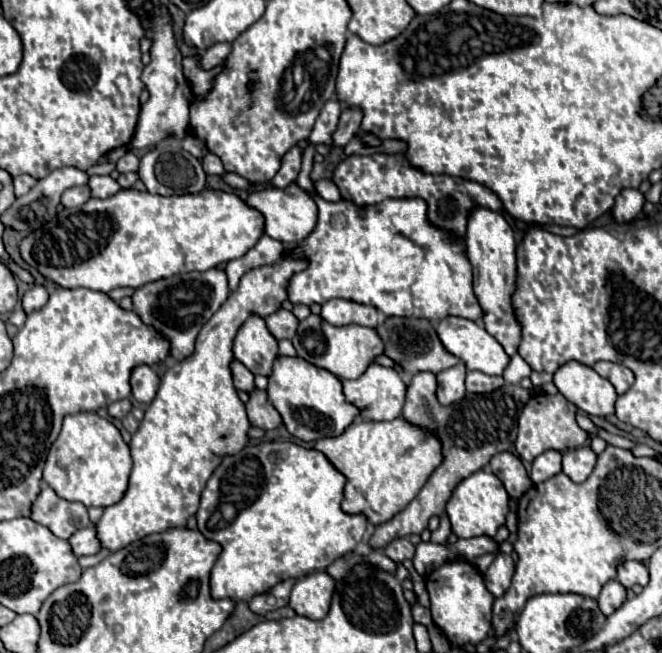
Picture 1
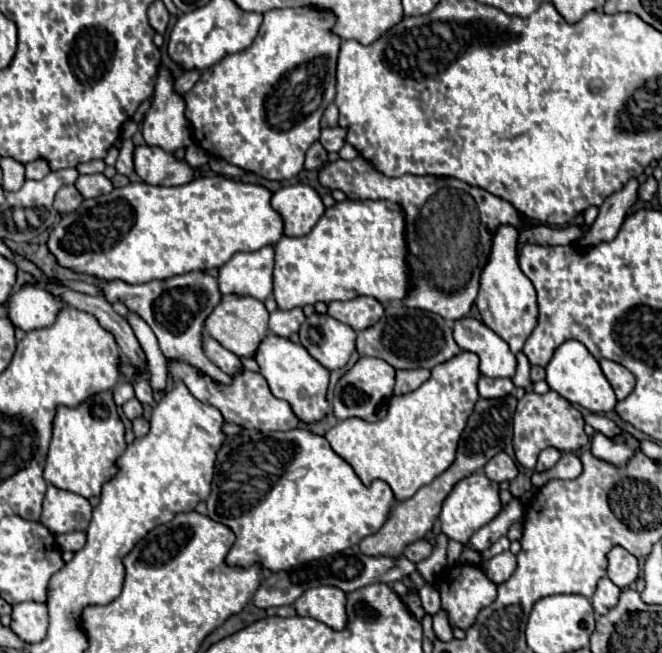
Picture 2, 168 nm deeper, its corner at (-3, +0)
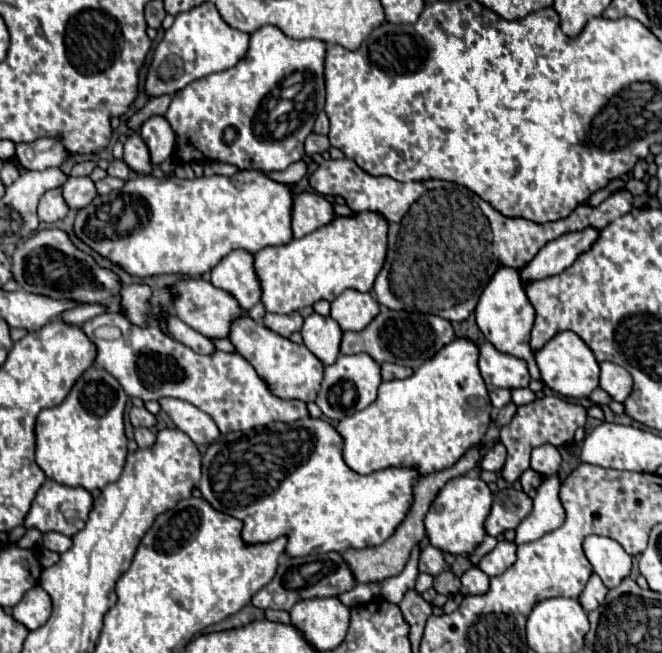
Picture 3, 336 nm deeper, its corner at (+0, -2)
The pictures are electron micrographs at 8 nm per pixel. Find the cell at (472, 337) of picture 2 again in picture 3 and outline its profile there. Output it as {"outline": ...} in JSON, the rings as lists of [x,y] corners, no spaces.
{"outline":[[[490,343],[480,345],[480,373],[488,387],[528,387],[530,373],[524,359],[496,351]]]}

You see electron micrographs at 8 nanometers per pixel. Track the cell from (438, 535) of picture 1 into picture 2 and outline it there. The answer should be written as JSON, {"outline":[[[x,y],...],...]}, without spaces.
{"outline":[[[439,533],[439,535],[435,537],[435,541],[437,541],[437,545],[435,545],[431,557],[425,559],[425,561],[421,561],[421,563],[417,563],[417,571],[419,571],[427,581],[433,581],[437,575],[441,575],[443,569],[445,569],[445,565],[447,565],[445,551],[447,551],[447,541],[449,541],[449,539],[445,539],[445,535]]]}

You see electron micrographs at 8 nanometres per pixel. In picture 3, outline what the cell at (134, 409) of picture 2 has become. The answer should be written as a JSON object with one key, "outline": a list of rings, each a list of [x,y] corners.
{"outline":[[[132,407],[132,411],[130,411],[130,421],[132,421],[132,425],[134,427],[154,427],[156,425],[156,417],[150,413],[150,411],[146,411],[146,409],[138,409],[138,407]]]}

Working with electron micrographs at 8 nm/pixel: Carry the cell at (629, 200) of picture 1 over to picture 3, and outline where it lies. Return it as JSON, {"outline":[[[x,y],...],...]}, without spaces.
{"outline":[[[588,227],[584,231],[566,233],[550,241],[550,245],[544,245],[534,255],[534,261],[530,261],[530,265],[524,265],[522,269],[518,269],[522,283],[540,281],[542,277],[558,275],[562,269],[570,267],[580,253],[588,251],[590,245],[596,241],[596,237],[598,237],[598,229]]]}

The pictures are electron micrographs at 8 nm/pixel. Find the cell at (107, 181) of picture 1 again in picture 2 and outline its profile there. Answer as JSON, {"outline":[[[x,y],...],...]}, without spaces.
{"outline":[[[97,173],[97,175],[81,175],[75,183],[75,187],[79,189],[79,193],[85,197],[85,199],[91,199],[91,197],[99,197],[99,195],[105,195],[109,191],[113,191],[113,183]]]}

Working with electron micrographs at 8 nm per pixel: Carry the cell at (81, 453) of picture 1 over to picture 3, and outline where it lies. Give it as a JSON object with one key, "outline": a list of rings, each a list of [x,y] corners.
{"outline":[[[92,365],[78,377],[74,387],[70,389],[68,397],[52,407],[42,409],[36,417],[36,463],[46,473],[48,479],[54,479],[62,485],[70,487],[84,487],[88,491],[104,489],[108,483],[116,481],[122,475],[124,463],[126,463],[126,435],[124,435],[124,407],[128,403],[128,395],[124,393],[122,385],[118,385],[118,379],[110,377],[106,369]]]}

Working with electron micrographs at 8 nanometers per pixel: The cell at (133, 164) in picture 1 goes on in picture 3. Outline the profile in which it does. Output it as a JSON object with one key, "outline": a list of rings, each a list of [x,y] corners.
{"outline":[[[114,159],[114,161],[110,163],[110,167],[106,169],[106,173],[108,173],[108,175],[112,175],[112,177],[128,179],[128,177],[130,177],[130,167],[128,167],[124,161],[120,161],[120,159]]]}

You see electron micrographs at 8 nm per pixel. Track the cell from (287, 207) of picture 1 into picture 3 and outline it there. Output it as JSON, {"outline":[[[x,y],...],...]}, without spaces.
{"outline":[[[298,193],[294,197],[292,209],[292,233],[294,237],[304,237],[336,217],[334,207],[318,193]]]}

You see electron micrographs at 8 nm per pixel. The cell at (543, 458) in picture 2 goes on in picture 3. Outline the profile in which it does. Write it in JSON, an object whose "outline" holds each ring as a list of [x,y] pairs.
{"outline":[[[540,445],[532,449],[532,461],[530,461],[530,469],[534,469],[536,473],[550,477],[556,475],[558,467],[560,467],[560,451],[554,445]]]}

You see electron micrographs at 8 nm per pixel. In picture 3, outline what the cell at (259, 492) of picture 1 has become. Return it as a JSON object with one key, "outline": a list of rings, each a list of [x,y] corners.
{"outline":[[[306,417],[296,423],[276,423],[272,427],[222,435],[208,445],[202,455],[202,477],[198,487],[214,509],[244,521],[242,539],[246,543],[268,543],[286,535],[286,553],[290,557],[304,557],[330,551],[342,553],[350,547],[366,549],[382,545],[406,517],[412,505],[412,489],[418,479],[420,473],[414,467],[390,467],[370,475],[352,471],[342,459],[342,435],[328,421]]]}

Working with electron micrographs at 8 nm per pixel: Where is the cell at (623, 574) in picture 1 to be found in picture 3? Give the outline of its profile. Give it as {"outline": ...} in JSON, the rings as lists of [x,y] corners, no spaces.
{"outline":[[[590,535],[584,539],[582,549],[594,573],[604,581],[606,587],[616,587],[624,577],[628,577],[632,557],[614,539]]]}

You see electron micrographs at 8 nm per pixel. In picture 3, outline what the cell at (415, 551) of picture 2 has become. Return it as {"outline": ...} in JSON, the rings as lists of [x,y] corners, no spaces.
{"outline":[[[428,545],[422,553],[420,553],[420,571],[428,573],[432,577],[440,575],[442,571],[448,571],[448,563],[444,561],[444,553],[440,549],[434,549],[432,545]]]}

